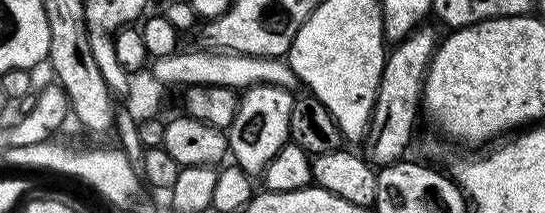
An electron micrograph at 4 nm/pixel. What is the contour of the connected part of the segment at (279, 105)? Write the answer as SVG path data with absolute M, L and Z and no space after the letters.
M257 84L240 93L237 113L227 129L229 152L236 167L257 178L264 173L265 167L279 154L283 145L290 143L289 123L295 96L290 89L277 84Z

